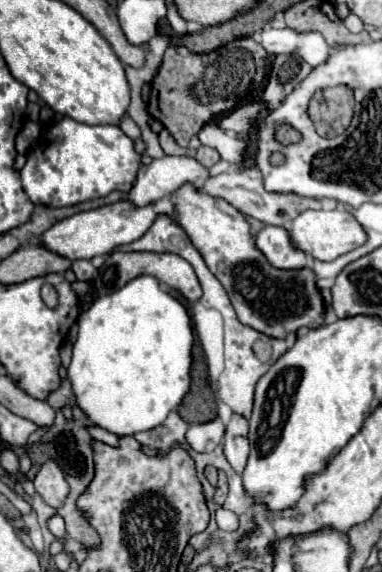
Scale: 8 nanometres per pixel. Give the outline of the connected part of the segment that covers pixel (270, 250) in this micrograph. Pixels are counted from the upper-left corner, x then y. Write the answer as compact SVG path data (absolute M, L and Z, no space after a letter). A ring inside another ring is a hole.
M265 226L257 234L257 248L267 256L275 268L303 268L307 266L307 254L293 248L289 230L283 226Z

